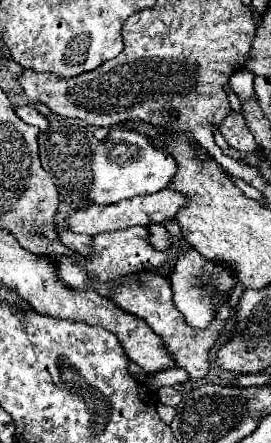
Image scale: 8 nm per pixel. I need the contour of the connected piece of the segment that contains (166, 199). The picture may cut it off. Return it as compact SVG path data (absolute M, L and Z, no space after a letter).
M165 188L157 194L147 194L147 196L135 196L131 200L123 200L117 204L109 204L109 206L99 206L93 204L85 210L75 212L67 222L69 222L69 230L71 232L79 232L79 234L101 234L101 232L115 232L115 230L125 230L131 226L149 226L151 222L165 222L165 220L173 220L175 214L185 208L185 204L189 198L181 192L175 192L173 188Z

